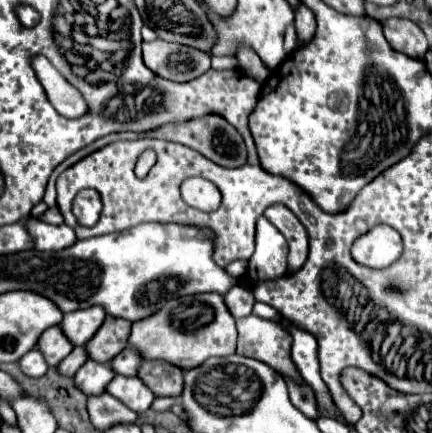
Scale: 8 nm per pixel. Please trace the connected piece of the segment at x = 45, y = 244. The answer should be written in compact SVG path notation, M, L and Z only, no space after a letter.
M30 218L26 224L28 234L32 236L34 242L34 250L62 250L68 248L70 244L76 242L76 234L70 226L60 224L60 226L52 226L46 224L38 218Z

